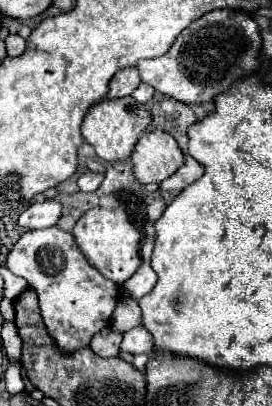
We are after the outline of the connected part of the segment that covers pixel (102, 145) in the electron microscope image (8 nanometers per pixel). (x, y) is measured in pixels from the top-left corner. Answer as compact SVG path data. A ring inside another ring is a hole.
M133 96L115 98L115 100L105 98L87 112L87 116L81 124L81 132L83 132L85 142L89 142L95 148L95 152L101 160L123 162L123 160L129 160L137 140L141 138L145 128L151 124L151 120L153 120L151 112L143 104L135 102Z

